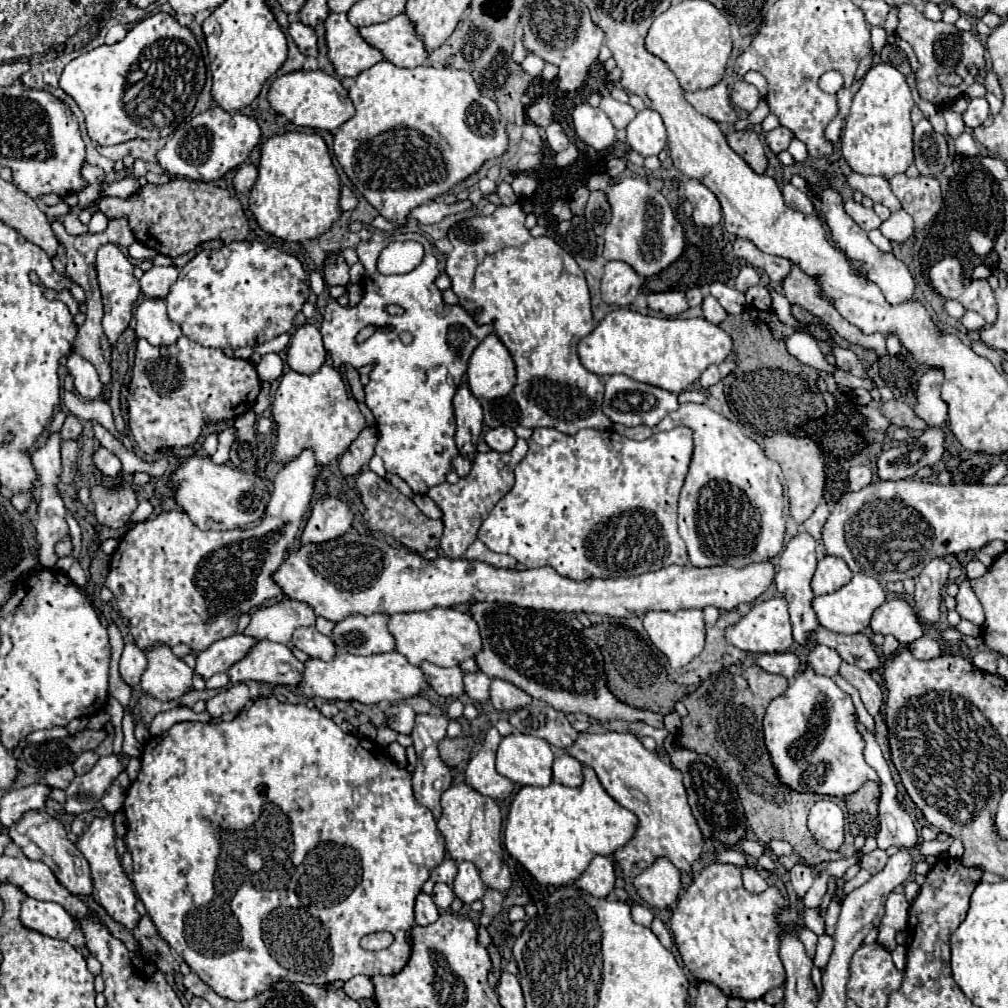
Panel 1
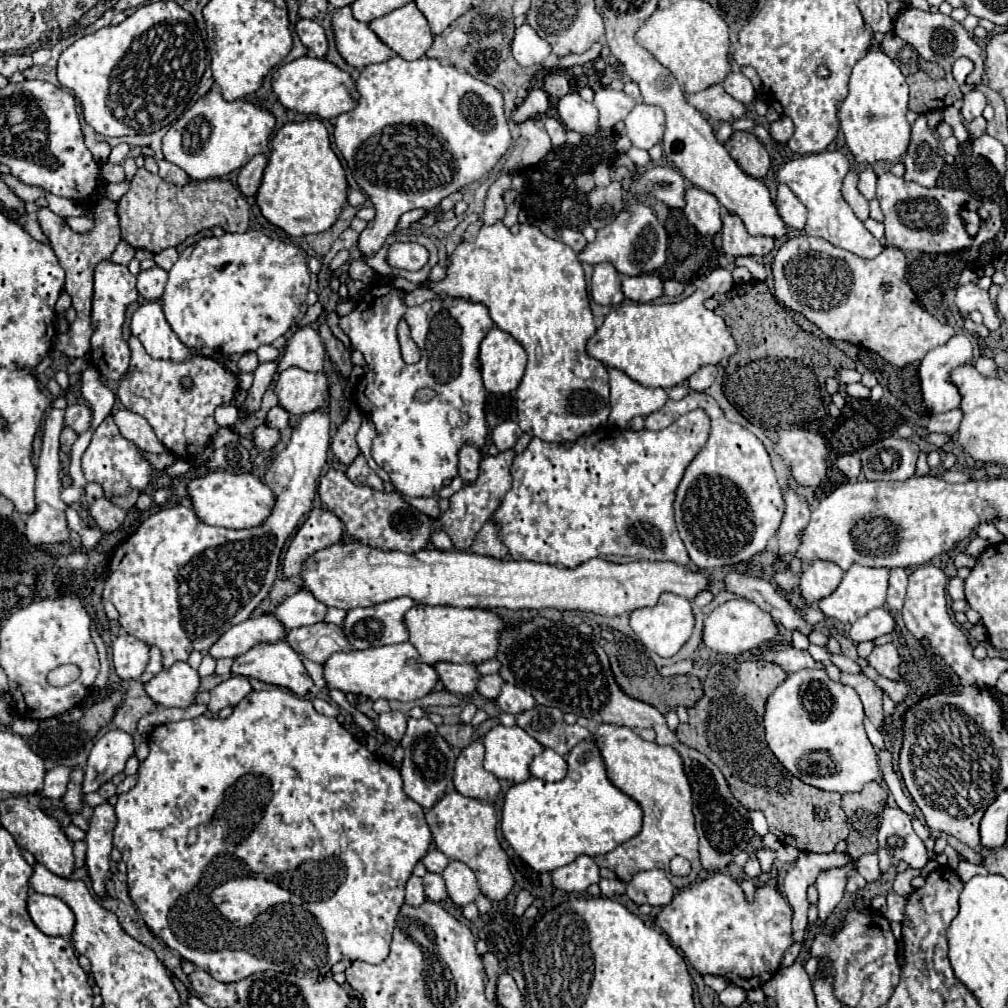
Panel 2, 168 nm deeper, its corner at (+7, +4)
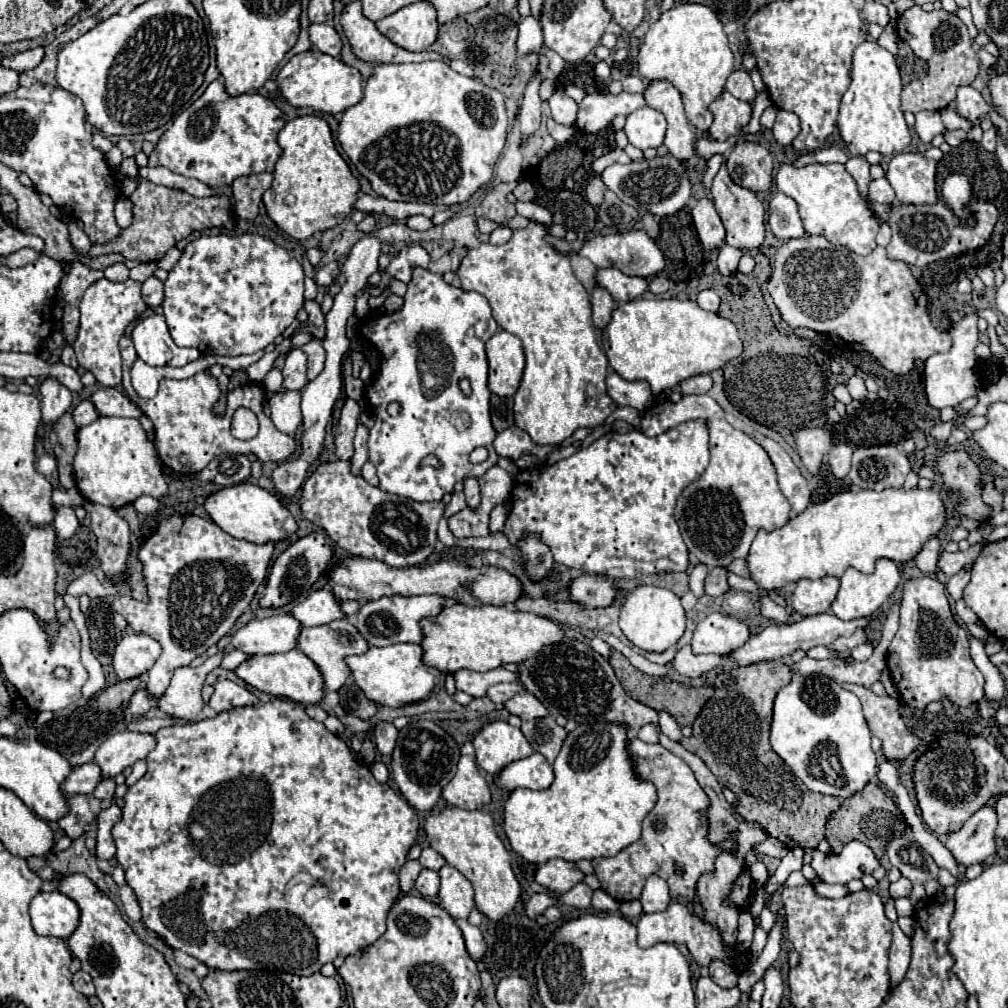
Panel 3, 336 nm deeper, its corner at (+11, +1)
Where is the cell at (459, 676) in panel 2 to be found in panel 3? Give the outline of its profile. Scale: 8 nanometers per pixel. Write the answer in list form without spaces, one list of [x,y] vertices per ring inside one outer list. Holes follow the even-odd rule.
[[[497,667],[497,669],[491,669],[491,671],[485,671],[485,673],[479,673],[479,671],[459,671],[455,673],[455,681],[457,681],[457,689],[469,693],[471,697],[485,697],[487,689],[491,685],[497,685],[497,683],[513,683],[517,681],[519,677],[515,677],[513,671],[507,671],[505,667]]]

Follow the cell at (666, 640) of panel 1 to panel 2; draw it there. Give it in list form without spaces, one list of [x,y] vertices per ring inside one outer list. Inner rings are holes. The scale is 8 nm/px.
[[[661,594],[657,606],[653,608],[639,608],[631,612],[631,628],[643,642],[643,646],[651,652],[657,652],[661,658],[671,658],[675,656],[685,642],[691,638],[695,620],[693,620],[693,610],[691,602],[687,598],[681,598],[677,594]]]

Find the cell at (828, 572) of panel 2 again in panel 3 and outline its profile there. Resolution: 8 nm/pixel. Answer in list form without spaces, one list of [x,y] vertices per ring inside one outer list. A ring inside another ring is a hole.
[[[823,577],[815,581],[803,579],[797,583],[797,589],[791,595],[791,605],[803,617],[827,613],[837,597],[837,589],[839,589],[837,577]]]

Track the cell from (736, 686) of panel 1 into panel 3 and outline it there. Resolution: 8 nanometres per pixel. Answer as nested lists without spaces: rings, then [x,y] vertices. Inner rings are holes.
[[[761,661],[747,667],[733,667],[729,671],[721,671],[715,679],[715,693],[705,703],[701,715],[693,723],[693,737],[681,739],[681,745],[699,755],[703,763],[709,767],[709,771],[717,777],[721,785],[727,785],[735,793],[735,811],[745,821],[759,823],[767,835],[777,837],[781,843],[785,843],[789,849],[795,847],[813,847],[825,839],[825,823],[827,817],[839,809],[841,801],[837,797],[829,797],[823,793],[815,793],[799,781],[789,767],[785,767],[785,761],[771,749],[769,743],[769,731],[771,731],[771,717],[773,717],[773,699],[781,687],[785,687],[791,681],[791,669],[783,661]]]

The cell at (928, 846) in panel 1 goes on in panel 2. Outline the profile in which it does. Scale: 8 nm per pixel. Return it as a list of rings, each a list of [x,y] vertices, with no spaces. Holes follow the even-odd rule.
[[[948,836],[948,844],[953,846],[957,852],[961,852],[967,862],[971,862],[971,864],[983,864],[983,858],[981,858],[975,850],[971,850],[971,848],[967,848],[967,846],[963,846],[963,844],[959,844],[954,837]]]

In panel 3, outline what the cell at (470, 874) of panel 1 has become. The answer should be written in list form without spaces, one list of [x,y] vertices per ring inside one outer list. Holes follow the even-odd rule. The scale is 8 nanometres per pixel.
[[[443,865],[439,877],[441,877],[441,885],[439,885],[441,907],[453,919],[467,919],[469,911],[475,907],[471,883],[451,865]]]

